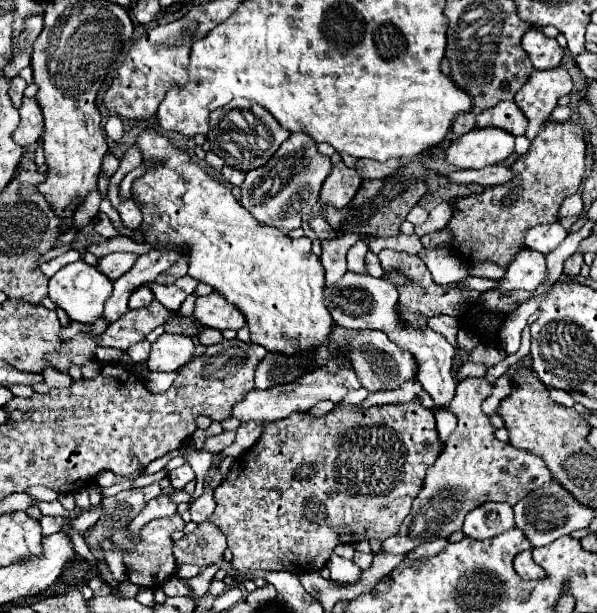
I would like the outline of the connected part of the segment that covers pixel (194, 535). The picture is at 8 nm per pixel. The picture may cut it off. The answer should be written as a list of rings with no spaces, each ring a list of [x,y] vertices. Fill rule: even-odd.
[[[202,522],[198,528],[190,534],[186,534],[182,540],[174,542],[174,554],[178,556],[180,564],[196,564],[196,566],[208,566],[218,564],[220,570],[226,570],[228,574],[238,574],[228,562],[222,560],[222,554],[226,550],[226,536],[214,526],[212,522]]]

